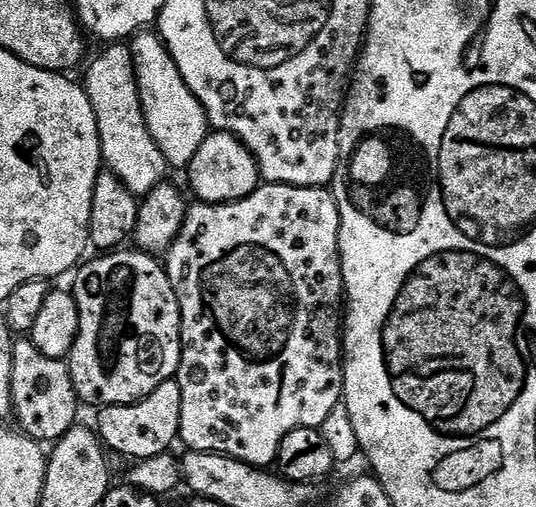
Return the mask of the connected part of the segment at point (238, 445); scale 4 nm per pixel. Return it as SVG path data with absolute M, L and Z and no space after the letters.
M260 184L252 194L236 202L197 201L195 205L189 209L183 231L166 256L168 279L180 298L182 357L178 381L182 388L182 420L179 441L185 442L189 451L198 454L224 454L257 468L268 468L275 463L282 440L286 440L290 432L323 427L326 416L341 405L344 396L342 315L346 310L346 295L340 259L340 209L331 189L279 184Z

